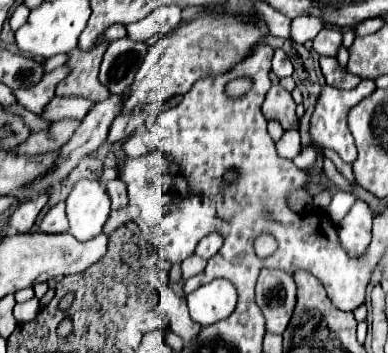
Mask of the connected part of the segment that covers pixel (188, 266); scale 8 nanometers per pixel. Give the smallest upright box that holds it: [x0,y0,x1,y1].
[181,255,207,281]

